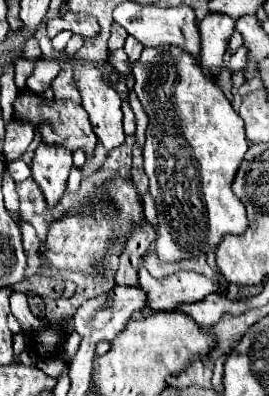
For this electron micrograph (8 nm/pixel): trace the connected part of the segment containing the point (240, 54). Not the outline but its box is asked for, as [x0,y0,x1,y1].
[228,45,248,73]

